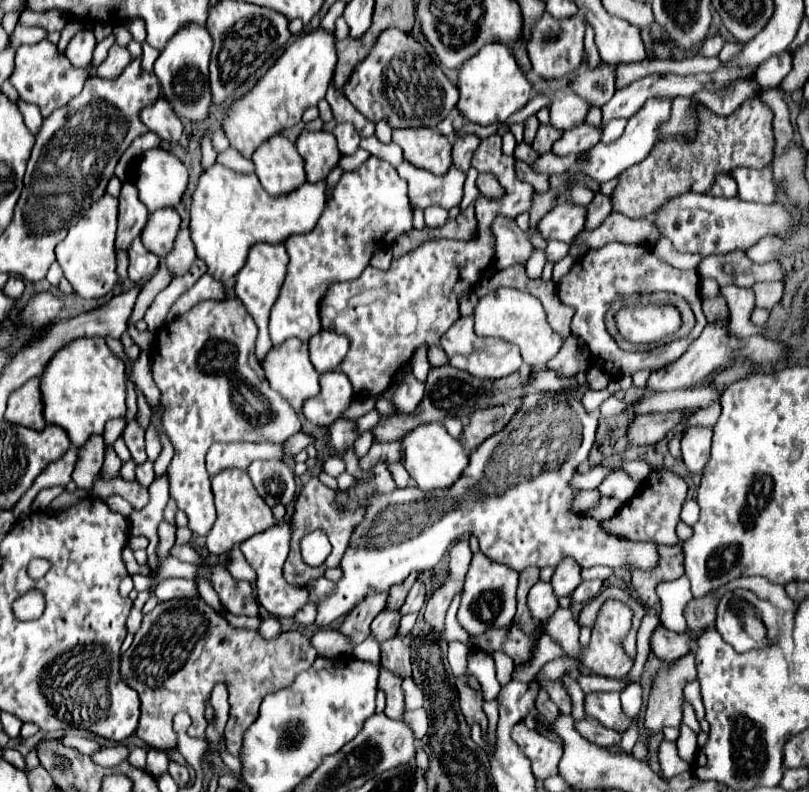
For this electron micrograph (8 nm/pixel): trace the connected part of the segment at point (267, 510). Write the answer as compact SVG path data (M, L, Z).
M225 469L217 473L211 479L213 493L215 493L215 507L217 507L217 519L207 535L207 549L213 555L227 555L233 547L241 545L245 539L267 531L269 527L277 525L277 519L271 513L271 507L255 493L255 487L251 485L251 479L247 471L241 469Z

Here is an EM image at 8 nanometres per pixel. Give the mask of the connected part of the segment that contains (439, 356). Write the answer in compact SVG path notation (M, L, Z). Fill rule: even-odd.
M439 345L429 347L427 359L429 359L429 365L431 365L431 367L439 367L439 365L445 365L445 363L447 363L447 355L443 353L443 349L441 349Z

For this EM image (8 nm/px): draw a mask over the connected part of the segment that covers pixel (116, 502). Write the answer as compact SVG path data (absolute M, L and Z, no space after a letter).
M114 495L105 500L108 507L115 512L121 513L125 517L128 517L132 514L133 509L128 501L123 499L121 496Z

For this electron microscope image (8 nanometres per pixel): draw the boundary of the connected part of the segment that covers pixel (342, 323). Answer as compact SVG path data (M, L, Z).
M489 135L487 139L481 139L475 155L473 155L473 167L477 171L489 171L493 173L499 183L507 189L507 195L503 199L477 199L475 201L475 213L477 213L477 235L471 241L451 241L451 239L437 239L437 241L427 241L423 245L419 245L415 251L393 259L391 267L387 271L379 271L371 265L367 265L365 273L359 275L355 281L347 281L347 283L335 283L333 289L329 289L329 303L323 301L319 303L319 319L321 319L321 329L325 331L335 331L339 335L347 335L351 339L351 349L343 361L343 373L349 377L355 393L361 397L363 395L381 395L393 381L395 373L399 369L403 369L415 349L421 343L427 341L439 341L441 335L459 319L459 295L467 289L473 289L475 283L481 277L481 271L485 271L495 255L495 247L493 247L493 235L491 235L491 223L497 215L505 215L505 217L517 217L519 213L529 211L531 207L531 197L533 197L533 189L529 183L523 183L515 177L515 169L513 169L515 159L505 155L501 151L501 137Z

